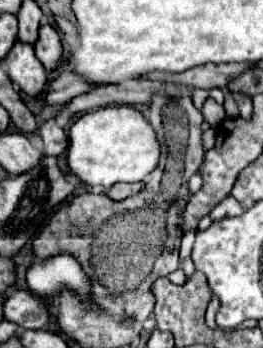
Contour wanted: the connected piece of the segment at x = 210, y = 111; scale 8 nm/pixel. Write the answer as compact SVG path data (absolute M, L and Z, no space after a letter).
M207 98L205 104L203 104L203 118L205 118L213 128L217 128L217 126L225 120L223 106L219 106L213 98Z

